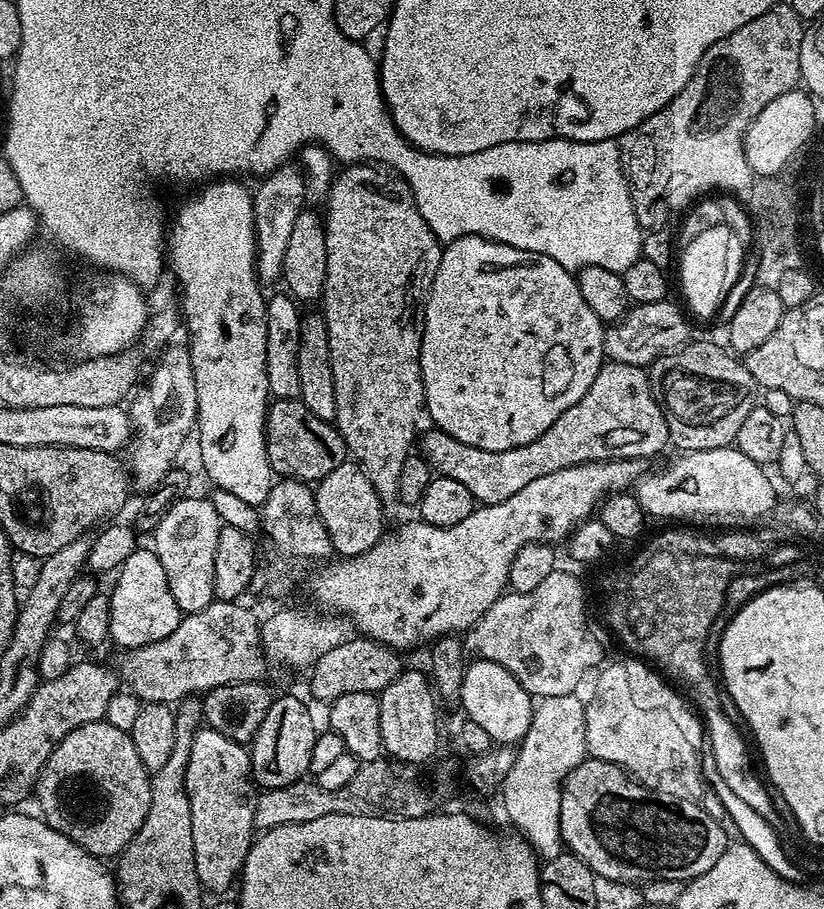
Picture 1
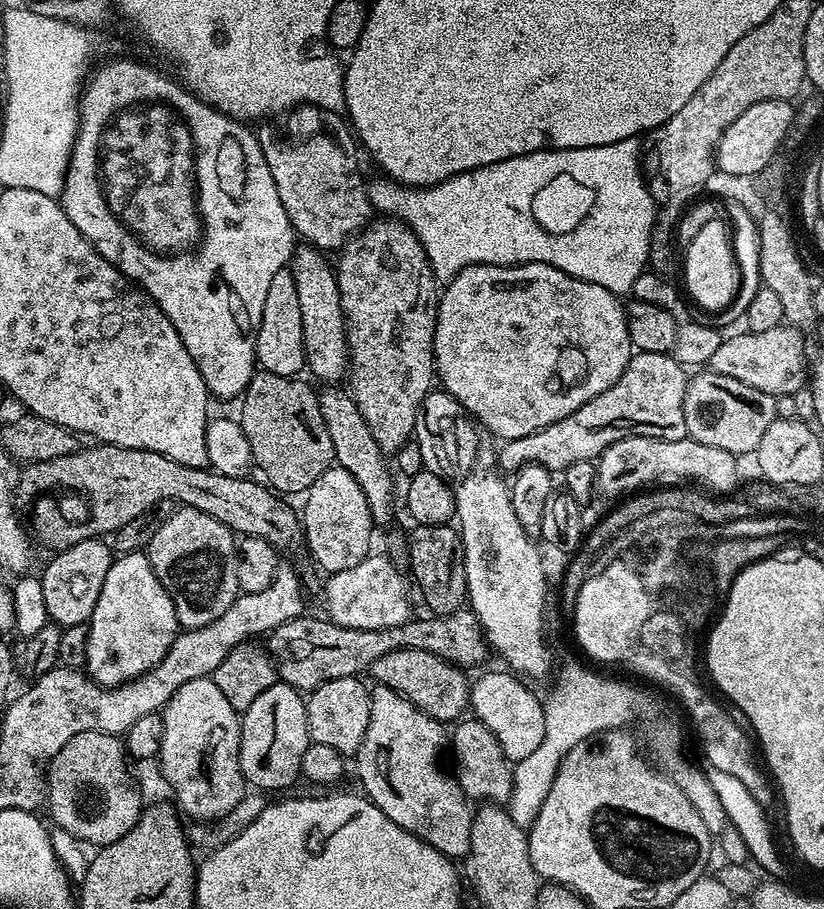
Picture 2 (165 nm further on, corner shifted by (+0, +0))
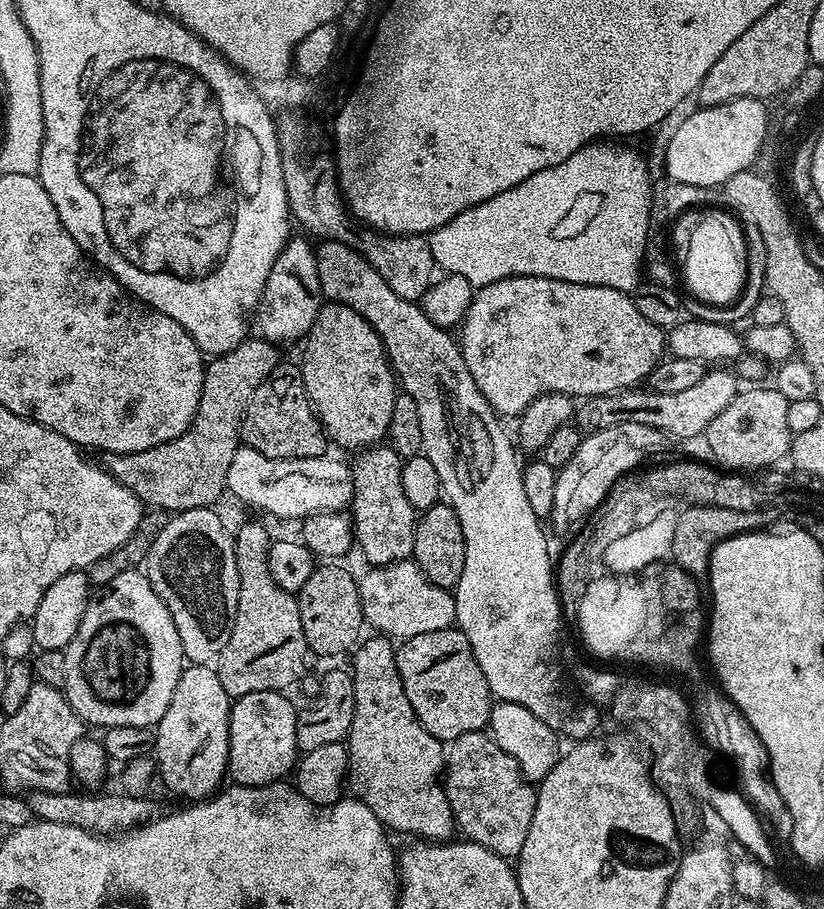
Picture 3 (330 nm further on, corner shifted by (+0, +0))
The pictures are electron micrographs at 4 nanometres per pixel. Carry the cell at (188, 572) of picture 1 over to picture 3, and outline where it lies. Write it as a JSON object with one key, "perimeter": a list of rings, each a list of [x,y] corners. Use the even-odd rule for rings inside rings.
{"perimeter":[[[215,507],[195,508],[175,513],[171,518],[165,519],[162,534],[154,538],[154,546],[150,546],[146,561],[146,575],[150,586],[154,586],[158,598],[162,598],[166,610],[170,610],[170,618],[174,618],[174,630],[178,630],[184,659],[189,665],[211,665],[220,657],[222,646],[230,642],[230,630],[234,626],[238,610],[240,575],[234,554],[236,541],[230,528],[228,532],[223,518],[216,511]]]}

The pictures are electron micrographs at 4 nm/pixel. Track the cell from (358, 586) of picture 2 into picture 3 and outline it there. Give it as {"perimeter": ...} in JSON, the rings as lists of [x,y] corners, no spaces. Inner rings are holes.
{"perimeter":[[[409,558],[367,570],[369,572],[359,577],[358,583],[364,623],[369,629],[403,642],[411,636],[430,634],[430,630],[446,630],[455,625],[455,595],[449,589],[434,586],[415,560]]]}

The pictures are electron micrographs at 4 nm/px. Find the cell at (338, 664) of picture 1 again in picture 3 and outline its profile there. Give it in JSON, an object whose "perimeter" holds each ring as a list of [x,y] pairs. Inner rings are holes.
{"perimeter":[[[453,626],[446,630],[430,630],[430,634],[418,634],[403,641],[397,647],[396,661],[398,674],[402,674],[402,686],[406,686],[406,698],[410,698],[410,706],[414,706],[414,714],[418,714],[418,722],[434,734],[442,742],[451,742],[462,738],[462,734],[484,732],[492,713],[494,697],[486,682],[486,674],[482,674],[482,666],[478,666],[478,658],[474,658],[474,650],[459,628]]]}

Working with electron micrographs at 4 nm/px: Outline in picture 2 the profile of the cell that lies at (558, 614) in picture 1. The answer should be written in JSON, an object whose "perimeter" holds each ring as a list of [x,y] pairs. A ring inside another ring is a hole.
{"perimeter":[[[465,606],[454,610],[454,614],[442,616],[428,614],[425,617],[425,620],[413,618],[404,624],[390,626],[386,630],[354,630],[346,626],[338,626],[327,618],[315,620],[311,614],[305,614],[274,629],[267,637],[266,648],[275,663],[279,679],[297,690],[317,688],[322,686],[322,682],[330,682],[330,678],[360,676],[367,673],[372,664],[378,662],[378,658],[382,658],[382,654],[390,654],[394,650],[403,648],[421,648],[430,654],[438,654],[438,658],[465,670],[471,670],[475,664],[482,663],[487,656],[490,656],[488,642],[484,639],[484,631],[480,628],[478,618],[472,613],[471,608]]]}

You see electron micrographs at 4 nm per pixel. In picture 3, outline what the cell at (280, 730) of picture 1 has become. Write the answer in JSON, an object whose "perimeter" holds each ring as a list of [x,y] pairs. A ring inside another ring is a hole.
{"perimeter":[[[259,692],[237,696],[230,714],[230,750],[228,770],[233,785],[257,788],[285,779],[298,763],[296,746],[297,705],[287,700],[284,692]]]}

